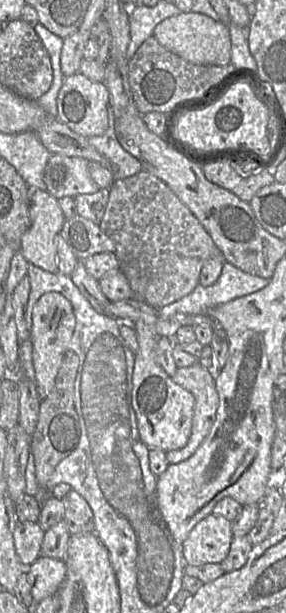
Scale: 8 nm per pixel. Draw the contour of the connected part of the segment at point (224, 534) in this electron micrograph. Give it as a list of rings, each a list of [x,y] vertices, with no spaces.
[[[214,514],[205,517],[183,542],[186,566],[221,564],[229,553],[233,537],[230,520]]]

